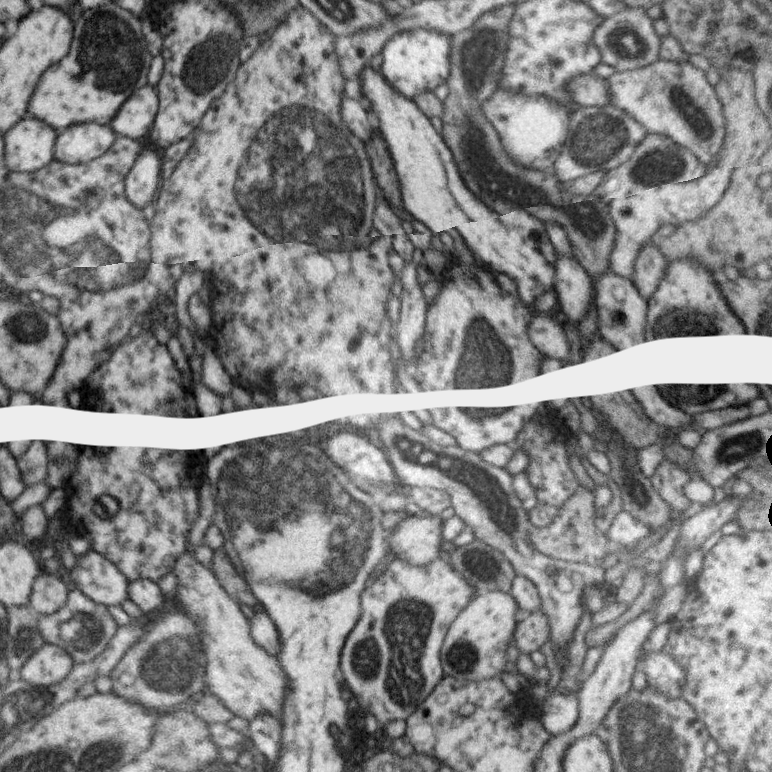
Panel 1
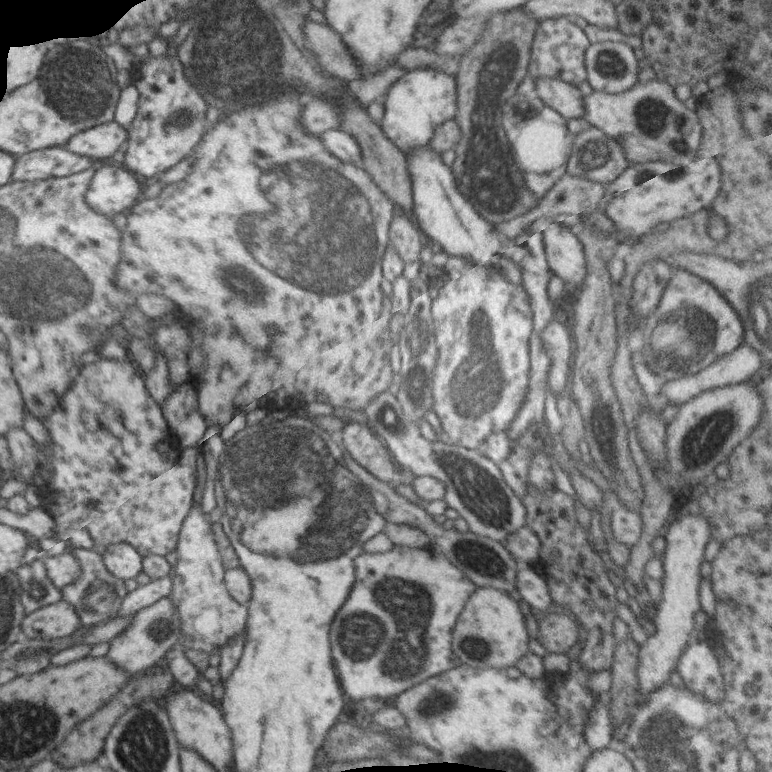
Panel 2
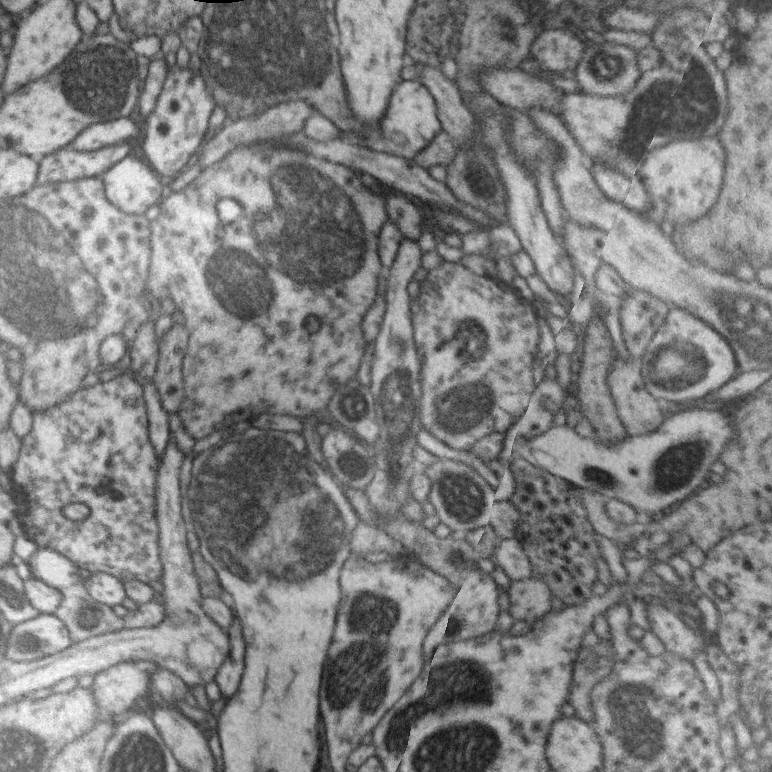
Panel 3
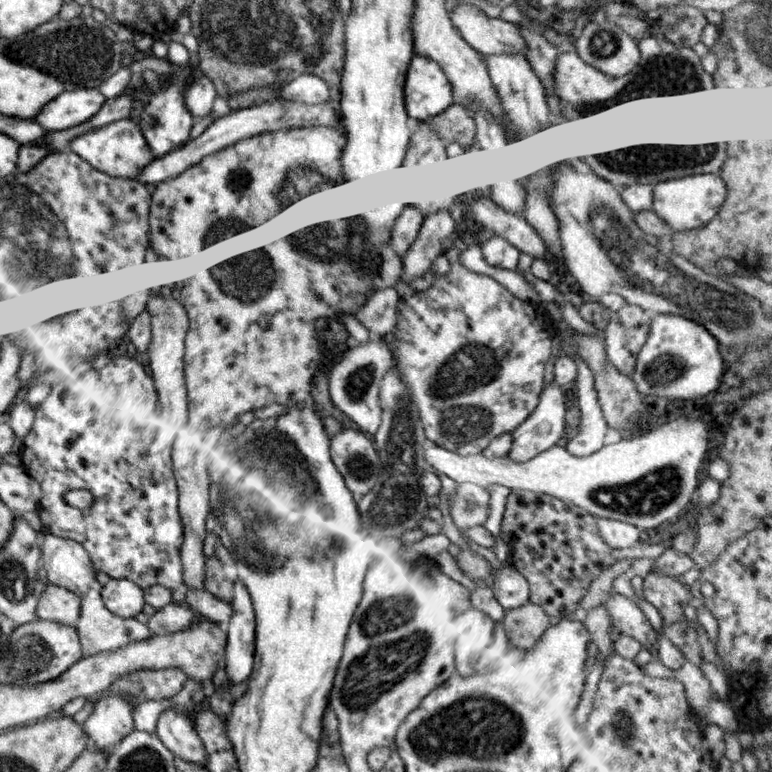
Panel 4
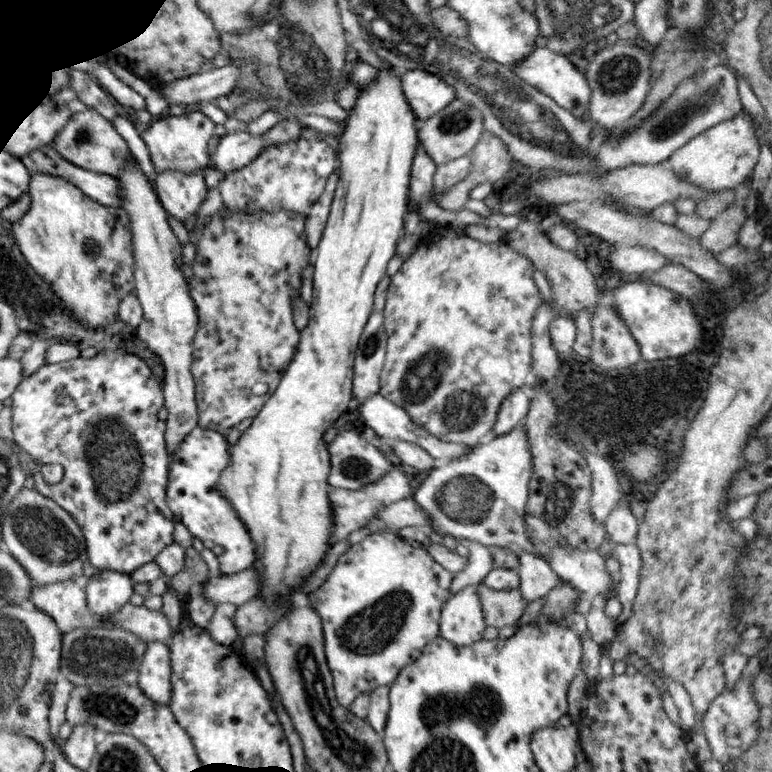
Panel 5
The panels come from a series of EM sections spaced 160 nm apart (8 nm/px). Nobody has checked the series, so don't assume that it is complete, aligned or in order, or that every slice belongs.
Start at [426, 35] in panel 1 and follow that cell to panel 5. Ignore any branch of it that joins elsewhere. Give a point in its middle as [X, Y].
[429, 96]

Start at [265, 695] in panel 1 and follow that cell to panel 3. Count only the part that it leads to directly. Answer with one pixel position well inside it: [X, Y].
[192, 642]

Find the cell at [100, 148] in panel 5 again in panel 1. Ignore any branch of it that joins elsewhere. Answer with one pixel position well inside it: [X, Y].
[142, 180]

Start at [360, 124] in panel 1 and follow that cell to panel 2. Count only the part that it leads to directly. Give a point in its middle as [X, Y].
[340, 144]

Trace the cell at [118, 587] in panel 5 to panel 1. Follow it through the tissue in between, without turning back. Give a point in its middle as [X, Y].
[101, 582]

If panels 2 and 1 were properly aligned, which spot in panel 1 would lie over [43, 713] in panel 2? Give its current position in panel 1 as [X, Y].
[45, 770]

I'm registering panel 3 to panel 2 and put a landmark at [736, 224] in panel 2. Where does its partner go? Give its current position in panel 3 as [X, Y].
[739, 244]

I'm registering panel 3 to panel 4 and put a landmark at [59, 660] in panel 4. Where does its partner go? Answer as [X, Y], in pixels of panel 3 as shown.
[48, 647]

